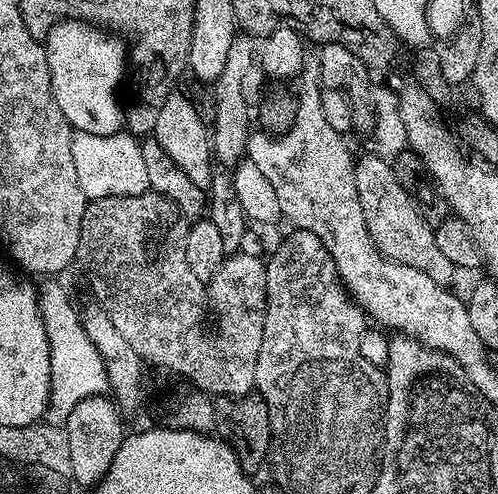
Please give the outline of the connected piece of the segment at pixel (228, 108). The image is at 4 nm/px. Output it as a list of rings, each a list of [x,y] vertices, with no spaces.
[[[236,36],[229,48],[229,56],[225,60],[225,68],[221,68],[221,76],[217,76],[213,83],[214,100],[216,102],[216,122],[210,135],[213,158],[220,167],[234,168],[244,161],[247,152],[247,135],[253,130],[253,114],[247,111],[249,100],[243,91],[245,72],[253,69],[257,58],[256,43],[247,36]]]

